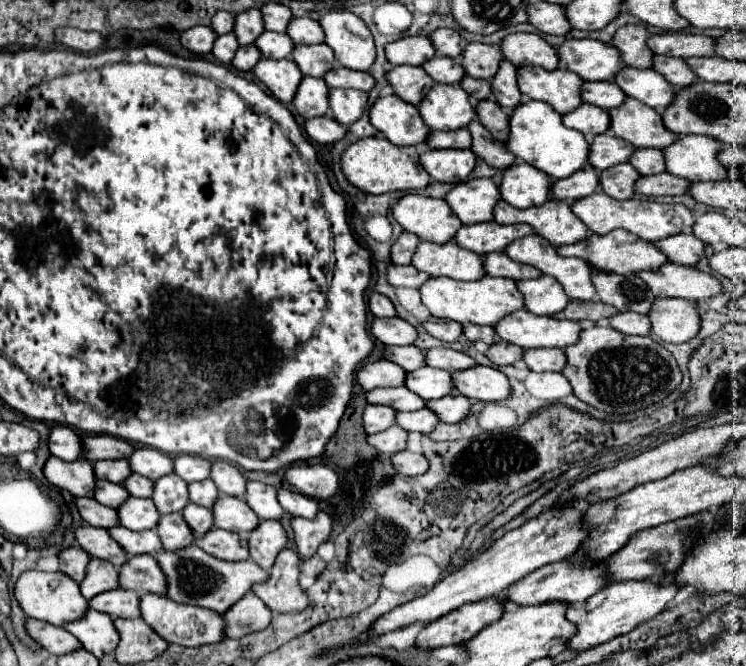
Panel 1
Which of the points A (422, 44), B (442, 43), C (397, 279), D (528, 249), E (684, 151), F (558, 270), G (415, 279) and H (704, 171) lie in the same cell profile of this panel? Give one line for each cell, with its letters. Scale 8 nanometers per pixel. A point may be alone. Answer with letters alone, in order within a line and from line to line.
A
B
C G
D F
E H

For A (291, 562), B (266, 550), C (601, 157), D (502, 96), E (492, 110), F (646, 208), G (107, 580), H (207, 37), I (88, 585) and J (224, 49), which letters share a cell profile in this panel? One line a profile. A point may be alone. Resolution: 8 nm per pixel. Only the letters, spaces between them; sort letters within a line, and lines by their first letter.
A
B
C
D
E
F
G I
H
J

